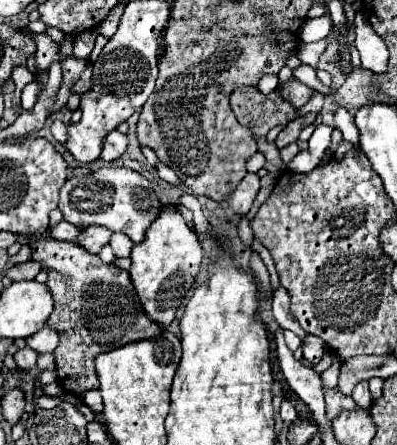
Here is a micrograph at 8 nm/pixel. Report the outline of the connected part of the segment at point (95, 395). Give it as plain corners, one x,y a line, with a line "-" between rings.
98,389
86,391
86,405
88,405
94,413
100,413
100,411
102,411
102,399
100,399

